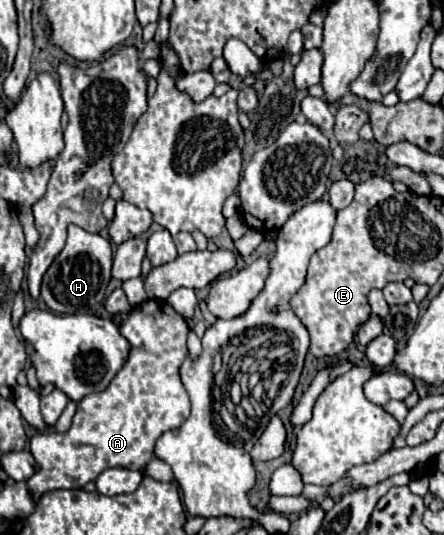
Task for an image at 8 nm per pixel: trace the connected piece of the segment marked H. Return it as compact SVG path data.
M71 224L65 248L57 254L57 258L47 268L41 280L41 298L45 300L49 310L57 314L77 314L97 310L105 300L107 284L111 280L111 260L113 252L109 240Z

